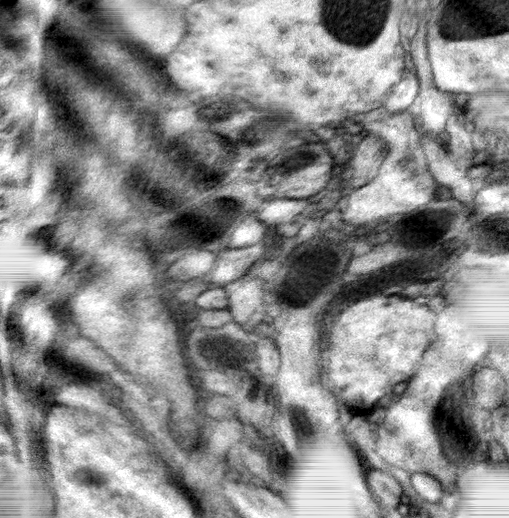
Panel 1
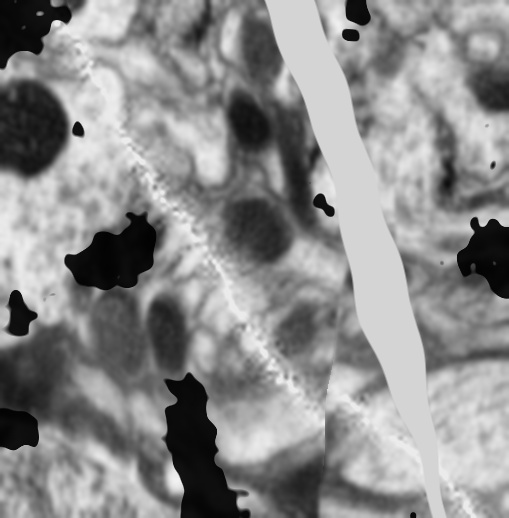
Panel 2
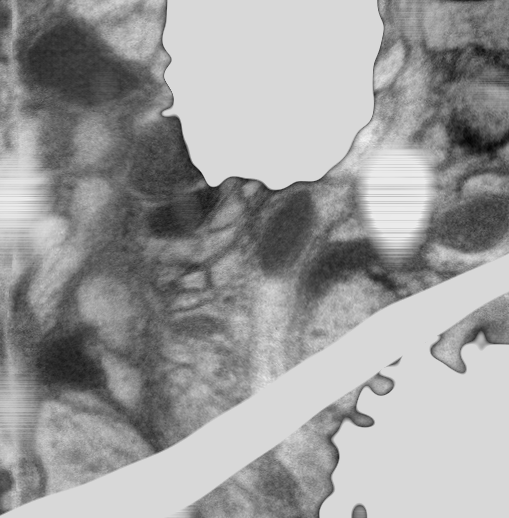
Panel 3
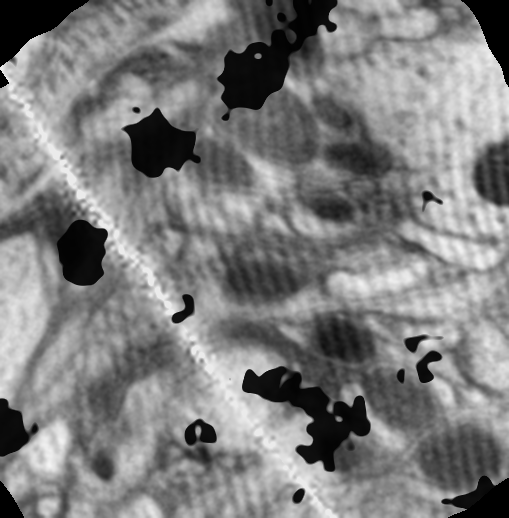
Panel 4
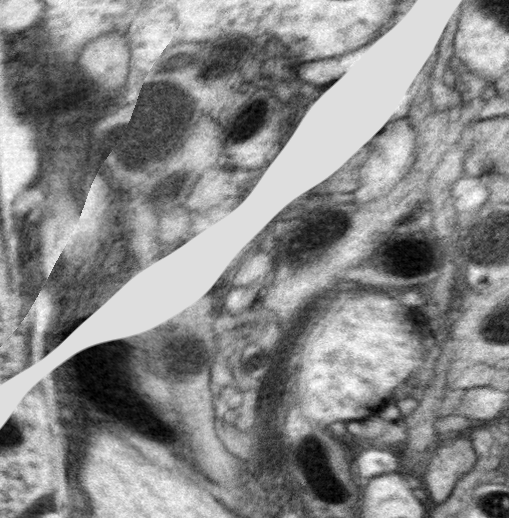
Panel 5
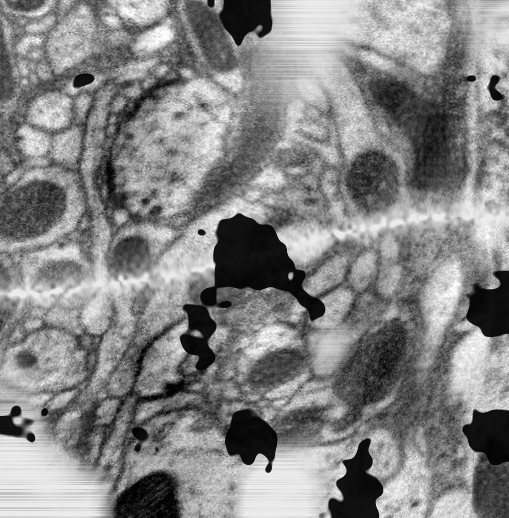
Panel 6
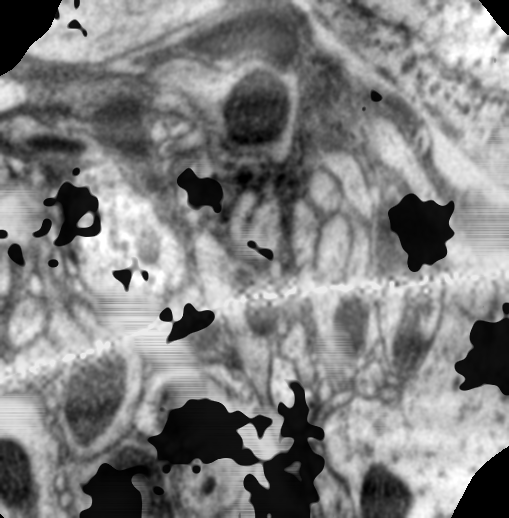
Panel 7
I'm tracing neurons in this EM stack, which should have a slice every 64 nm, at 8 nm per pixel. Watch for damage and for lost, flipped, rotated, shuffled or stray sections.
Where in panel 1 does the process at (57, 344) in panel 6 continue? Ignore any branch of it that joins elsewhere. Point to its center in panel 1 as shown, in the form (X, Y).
(508, 139)

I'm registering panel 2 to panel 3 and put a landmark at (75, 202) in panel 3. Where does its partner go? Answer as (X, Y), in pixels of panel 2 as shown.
(154, 440)

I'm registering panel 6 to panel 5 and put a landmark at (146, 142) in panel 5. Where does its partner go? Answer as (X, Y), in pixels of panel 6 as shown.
(376, 347)

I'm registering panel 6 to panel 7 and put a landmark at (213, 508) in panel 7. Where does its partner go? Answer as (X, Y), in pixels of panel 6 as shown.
(16, 381)

